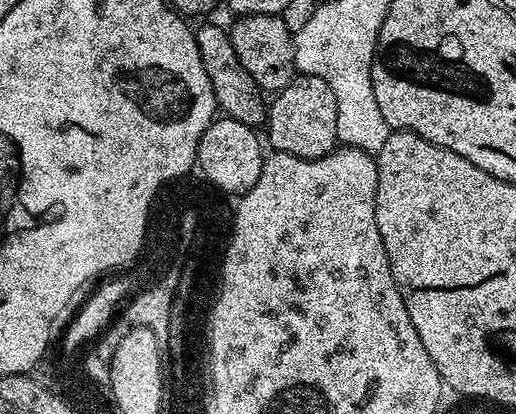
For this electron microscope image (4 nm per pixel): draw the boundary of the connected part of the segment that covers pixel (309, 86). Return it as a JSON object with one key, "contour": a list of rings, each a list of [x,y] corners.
{"contour":[[[295,75],[269,101],[264,131],[270,135],[274,152],[292,154],[296,158],[315,160],[334,151],[338,144],[336,134],[336,98],[324,78]]]}

